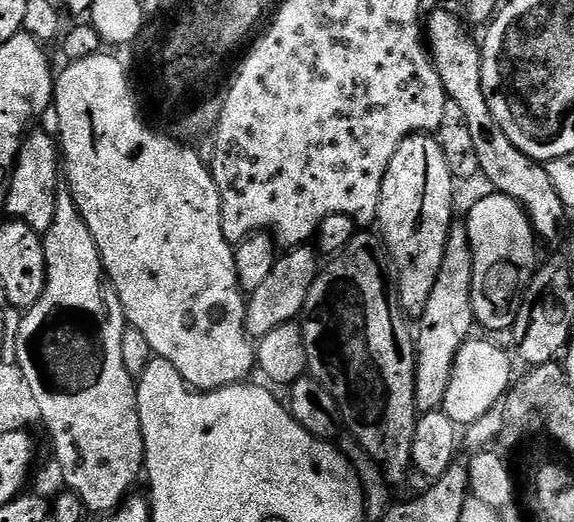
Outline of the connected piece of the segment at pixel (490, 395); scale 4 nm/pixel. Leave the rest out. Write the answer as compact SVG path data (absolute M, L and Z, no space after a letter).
M476 338L465 342L459 348L451 372L451 384L447 384L447 396L443 396L441 405L441 409L447 416L451 416L451 420L458 428L468 428L471 424L475 424L475 420L483 420L487 412L497 410L499 406L497 401L505 393L505 397L510 393L511 383L514 381L515 362L510 351L505 351L503 347L496 346L493 342L484 342L483 339Z

